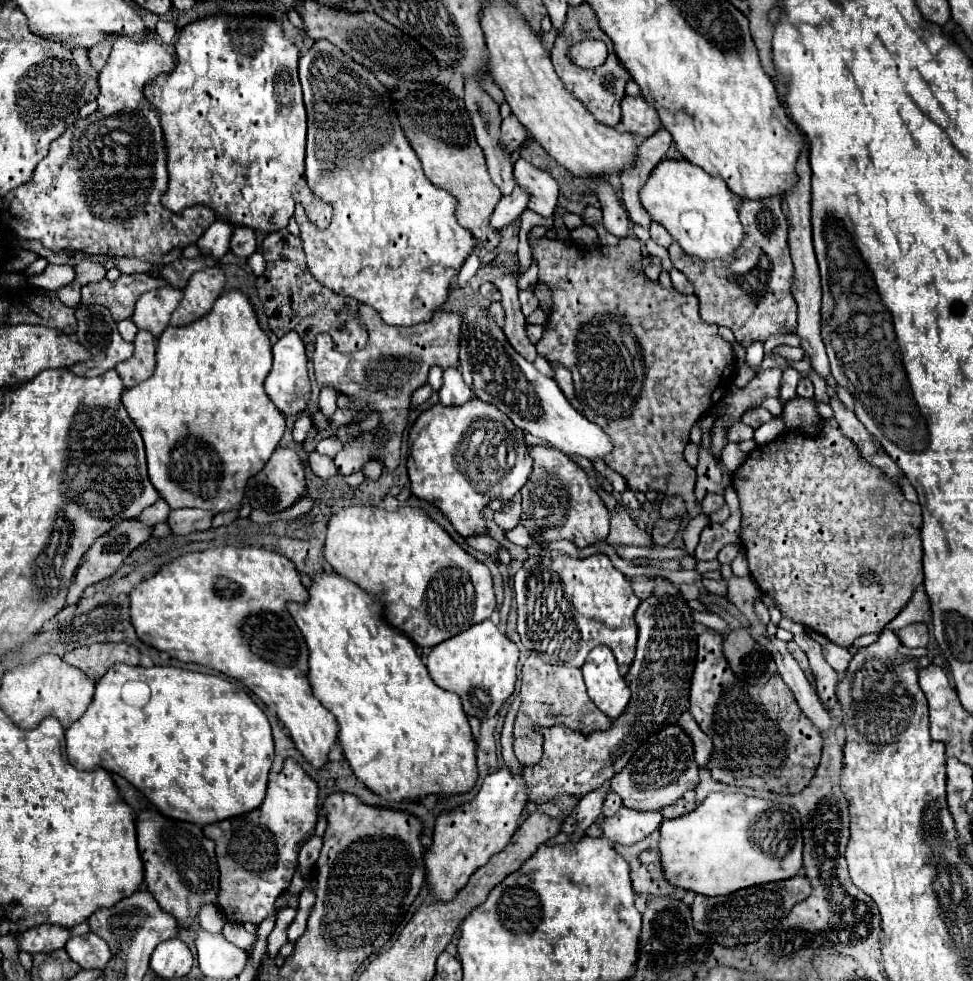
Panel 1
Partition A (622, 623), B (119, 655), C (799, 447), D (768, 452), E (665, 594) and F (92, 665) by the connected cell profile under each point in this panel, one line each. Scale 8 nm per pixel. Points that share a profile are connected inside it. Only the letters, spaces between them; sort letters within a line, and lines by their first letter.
A
B F
C D
E

